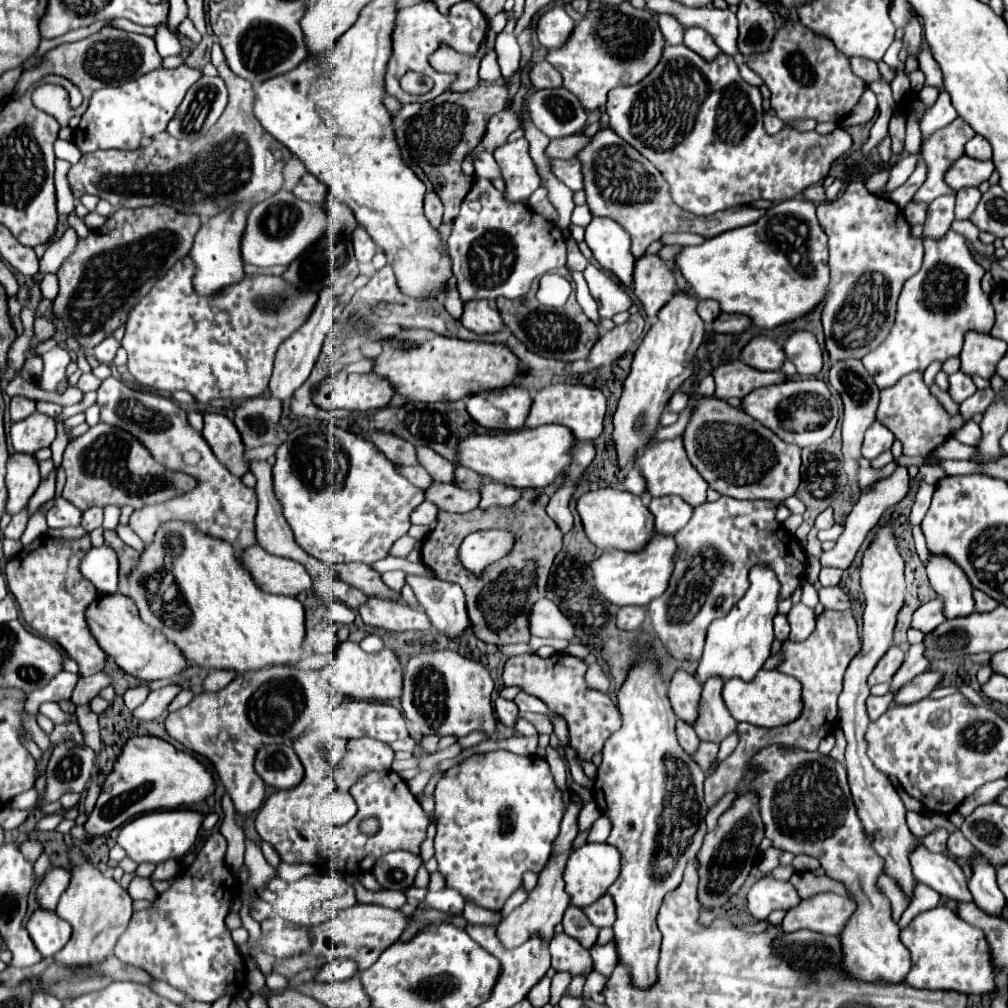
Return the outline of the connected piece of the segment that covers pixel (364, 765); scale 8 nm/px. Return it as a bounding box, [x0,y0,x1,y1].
[332,739,394,789]

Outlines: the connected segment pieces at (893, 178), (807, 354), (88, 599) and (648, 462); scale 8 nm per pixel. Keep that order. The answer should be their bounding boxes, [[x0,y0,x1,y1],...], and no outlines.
[[886,155,918,191],[784,331,822,375],[4,535,106,675],[636,437,708,507]]

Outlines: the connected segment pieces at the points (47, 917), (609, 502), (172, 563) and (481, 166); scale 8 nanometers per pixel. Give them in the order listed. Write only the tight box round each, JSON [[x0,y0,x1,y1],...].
[[26,909,70,957],[576,489,654,553],[128,521,304,673],[476,153,502,179]]

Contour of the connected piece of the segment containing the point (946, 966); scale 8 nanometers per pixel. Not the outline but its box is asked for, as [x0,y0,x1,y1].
[900,907,998,995]

